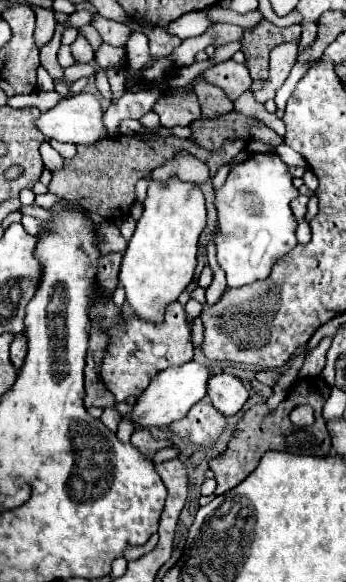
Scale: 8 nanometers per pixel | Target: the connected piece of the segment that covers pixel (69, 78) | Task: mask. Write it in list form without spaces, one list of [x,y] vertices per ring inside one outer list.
[[[91,59],[89,63],[75,63],[75,65],[71,65],[71,67],[65,69],[65,83],[67,85],[75,83],[77,79],[89,77],[89,75],[93,75],[97,71],[101,71],[101,67],[99,67],[99,63],[95,59]]]

